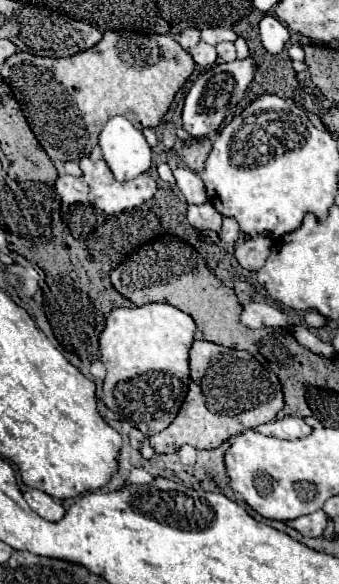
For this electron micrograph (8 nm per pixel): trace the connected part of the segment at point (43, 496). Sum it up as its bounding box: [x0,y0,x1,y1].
[24,490,64,522]

